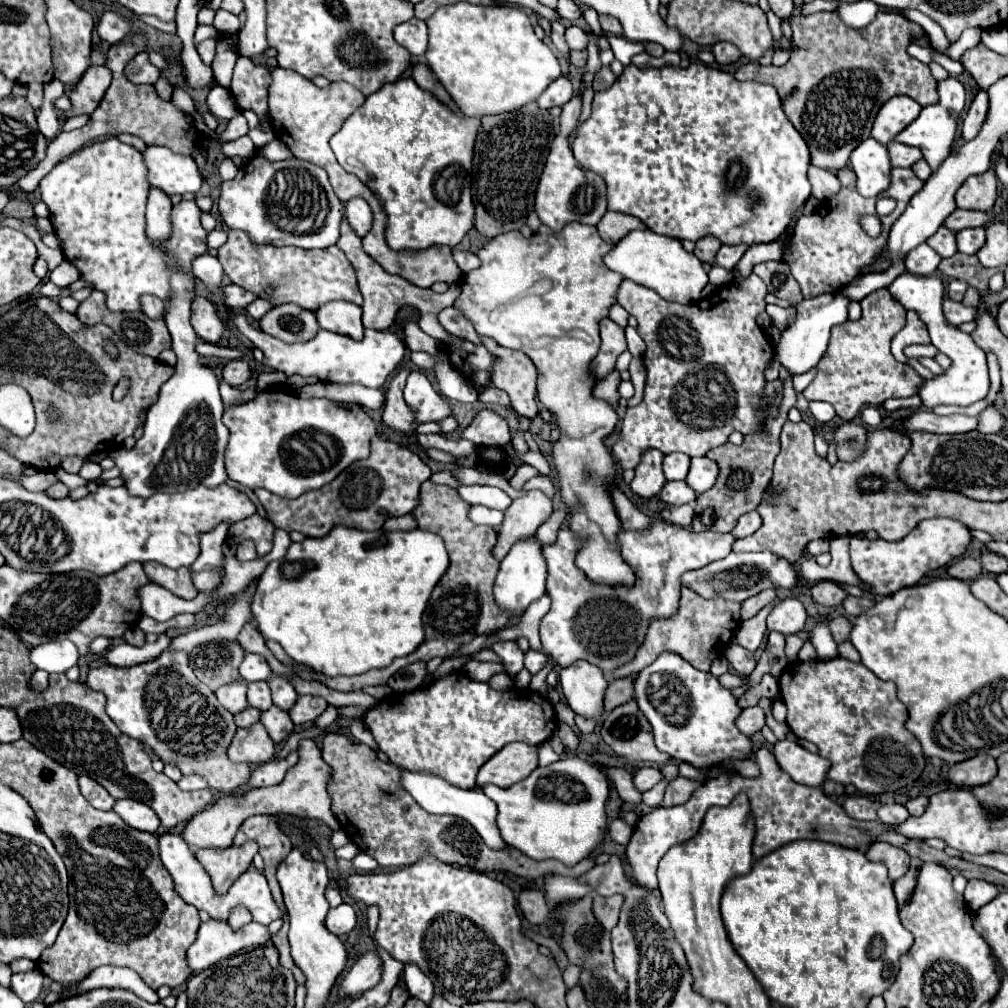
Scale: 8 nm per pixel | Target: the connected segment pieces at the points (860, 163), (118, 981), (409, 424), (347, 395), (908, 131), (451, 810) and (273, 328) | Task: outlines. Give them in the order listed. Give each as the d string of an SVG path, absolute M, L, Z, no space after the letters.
M868 137L850 155L854 173L858 175L858 193L864 197L876 197L890 185L890 161L886 145Z
M98 967L96 971L92 971L88 977L72 983L70 987L64 989L64 995L72 997L72 995L80 995L98 987L120 987L120 989L130 989L136 995L140 995L142 999L150 1001L150 1003L158 1003L158 995L152 987L148 987L132 969L124 969L124 967Z
M402 367L398 369L392 379L388 379L388 389L386 389L386 403L384 403L384 423L392 429L398 429L402 433L410 433L414 435L414 417L408 409L408 405L402 399L402 389L406 385L408 375L412 373L412 369Z
M318 381L316 385L306 385L298 391L302 397L328 397L342 403L358 403L366 405L366 409L378 409L384 403L384 391L368 389L362 385L338 385L338 383L324 383Z
M948 77L944 81L938 81L936 91L938 91L938 103L936 105L926 105L922 109L920 117L916 121L912 121L902 133L896 135L896 141L912 145L912 147L918 147L924 153L924 159L928 161L932 171L936 171L940 167L940 163L944 163L944 159L952 151L956 125L958 125L960 113L964 111L964 95L966 95L964 85L956 77Z
M402 769L402 787L428 813L454 815L454 817L460 817L460 819L468 821L478 831L478 835L484 839L484 843L488 847L492 847L494 851L500 851L500 849L508 847L500 839L498 827L496 827L496 803L492 803L492 799L488 799L482 793L482 789L460 789L460 787L454 787L454 785L446 783L444 779L438 779L438 777L430 775L430 773L414 773L414 771L404 771L404 769Z
M284 303L260 319L260 329L284 343L302 343L318 333L318 321L312 311Z

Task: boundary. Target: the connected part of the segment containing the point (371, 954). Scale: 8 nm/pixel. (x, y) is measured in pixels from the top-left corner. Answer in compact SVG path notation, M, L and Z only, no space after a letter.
M376 949L364 953L354 967L348 971L348 975L344 977L340 991L338 991L338 999L346 999L358 993L364 993L366 989L372 989L380 983L382 977L382 959L378 955Z

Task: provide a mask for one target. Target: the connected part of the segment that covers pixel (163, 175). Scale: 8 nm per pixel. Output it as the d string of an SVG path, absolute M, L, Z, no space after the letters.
M158 145L148 147L142 155L148 167L150 187L160 187L168 195L200 191L204 177L190 155L178 155L168 147Z

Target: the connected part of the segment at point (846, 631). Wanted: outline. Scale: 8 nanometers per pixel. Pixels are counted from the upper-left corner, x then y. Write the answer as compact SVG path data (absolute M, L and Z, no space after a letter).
M836 617L836 619L830 621L830 631L832 631L832 635L834 635L834 641L836 641L836 643L842 643L842 641L846 641L848 635L852 633L852 623L850 623L850 619L846 619L846 617Z

